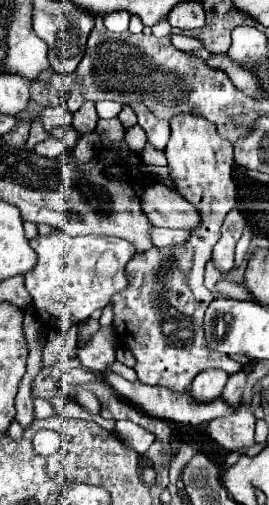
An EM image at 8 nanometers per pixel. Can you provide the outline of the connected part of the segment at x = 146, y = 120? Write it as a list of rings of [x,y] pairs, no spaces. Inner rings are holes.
[[[134,103],[134,105],[130,105],[130,107],[136,111],[138,125],[146,131],[148,143],[154,145],[156,149],[164,149],[166,143],[168,143],[168,137],[170,137],[168,121],[156,117],[144,103]]]

